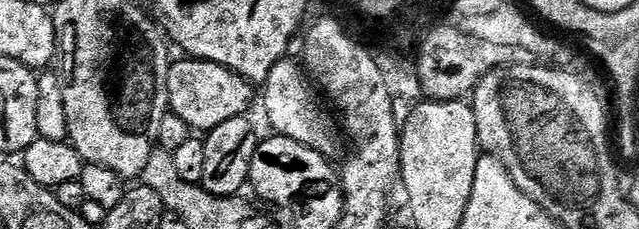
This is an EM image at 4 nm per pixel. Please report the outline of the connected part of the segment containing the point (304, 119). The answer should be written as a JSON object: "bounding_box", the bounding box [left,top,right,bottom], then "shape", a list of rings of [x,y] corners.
{"bounding_box":[264,62,339,157],"shape":[[[290,62],[277,63],[266,79],[264,84],[264,90],[266,90],[266,115],[270,118],[270,123],[274,126],[273,130],[277,134],[294,141],[300,141],[300,145],[310,147],[313,151],[319,151],[321,155],[334,157],[334,154],[338,151],[339,128],[336,126],[335,120],[333,123],[322,112],[321,105],[314,100],[314,95],[310,92],[311,84],[308,82],[303,68],[299,64],[298,68],[296,64]]]}

